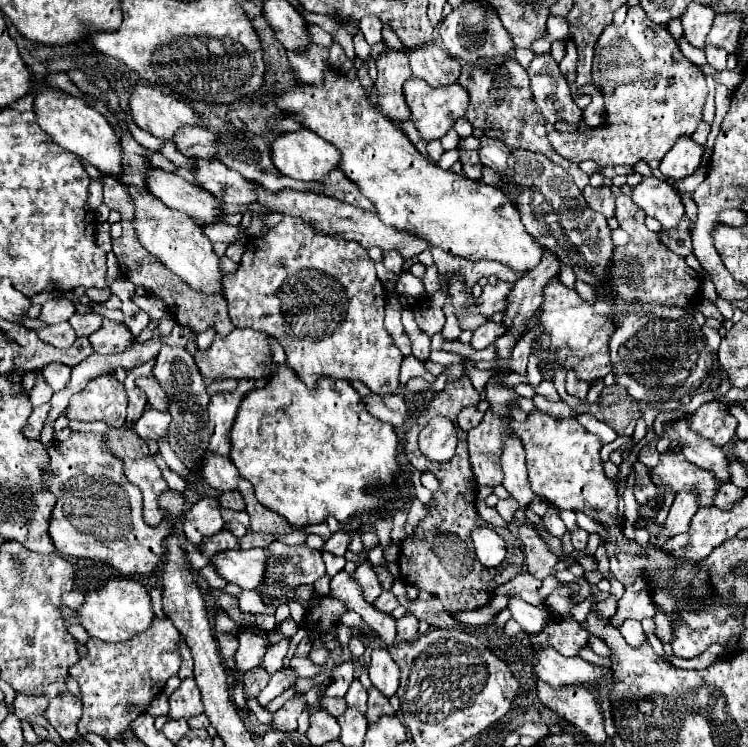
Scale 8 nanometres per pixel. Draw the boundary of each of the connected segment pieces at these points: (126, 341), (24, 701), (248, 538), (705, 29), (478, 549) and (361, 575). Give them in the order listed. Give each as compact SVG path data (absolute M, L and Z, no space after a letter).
M105 318L103 326L93 332L89 340L97 354L119 354L133 344L133 334L125 324Z
M17 694L17 700L13 704L15 716L19 716L19 720L25 720L31 714L43 716L47 706L49 706L49 698L47 696L37 696L35 698L35 696L19 696L19 694Z
M249 530L243 538L239 538L239 546L243 550L247 550L247 548L267 548L273 540L275 540L273 534L255 534L255 532Z
M695 2L689 6L689 12L685 12L685 18L681 18L681 24L685 30L685 38L691 46L695 46L695 48L705 46L705 38L711 30L713 18L715 18L713 8L705 8Z
M475 528L471 532L475 556L481 565L492 568L500 565L506 556L506 545L495 530L491 528Z
M369 562L361 564L361 566L353 572L353 578L355 578L355 582L361 586L363 598L365 598L369 604L373 604L375 598L383 592L383 588L381 588L381 584L379 584L375 572L373 572L373 566L371 566Z

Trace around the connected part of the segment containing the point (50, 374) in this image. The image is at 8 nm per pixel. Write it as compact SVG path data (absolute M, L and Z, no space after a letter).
M53 362L53 364L43 366L43 376L45 376L47 384L49 384L55 392L59 392L59 390L63 390L63 388L67 386L69 376L71 376L71 368L65 366L65 364Z

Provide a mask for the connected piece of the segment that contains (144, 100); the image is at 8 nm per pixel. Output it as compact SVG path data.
M136 84L133 88L129 96L129 114L141 130L165 140L185 124L205 124L189 104L164 93L159 87L145 84Z

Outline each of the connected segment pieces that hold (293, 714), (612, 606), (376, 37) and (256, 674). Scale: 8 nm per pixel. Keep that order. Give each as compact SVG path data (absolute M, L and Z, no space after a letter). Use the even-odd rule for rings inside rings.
M297 692L291 700L287 700L287 702L283 704L281 710L277 710L277 712L273 714L275 728L279 728L279 730L297 730L297 718L299 718L299 714L305 710L303 694L305 694L305 692Z
M610 594L605 600L595 604L600 616L612 617L617 608L616 599Z
M365 16L365 18L361 18L359 28L365 34L365 40L369 44L377 44L377 42L383 40L383 36L381 36L381 20L377 20L377 16Z
M261 666L255 668L255 670L245 672L245 676L243 676L245 694L247 694L247 696L253 696L253 698L259 696L259 692L261 692L261 688L265 688L267 680L269 680L269 674L267 674Z

